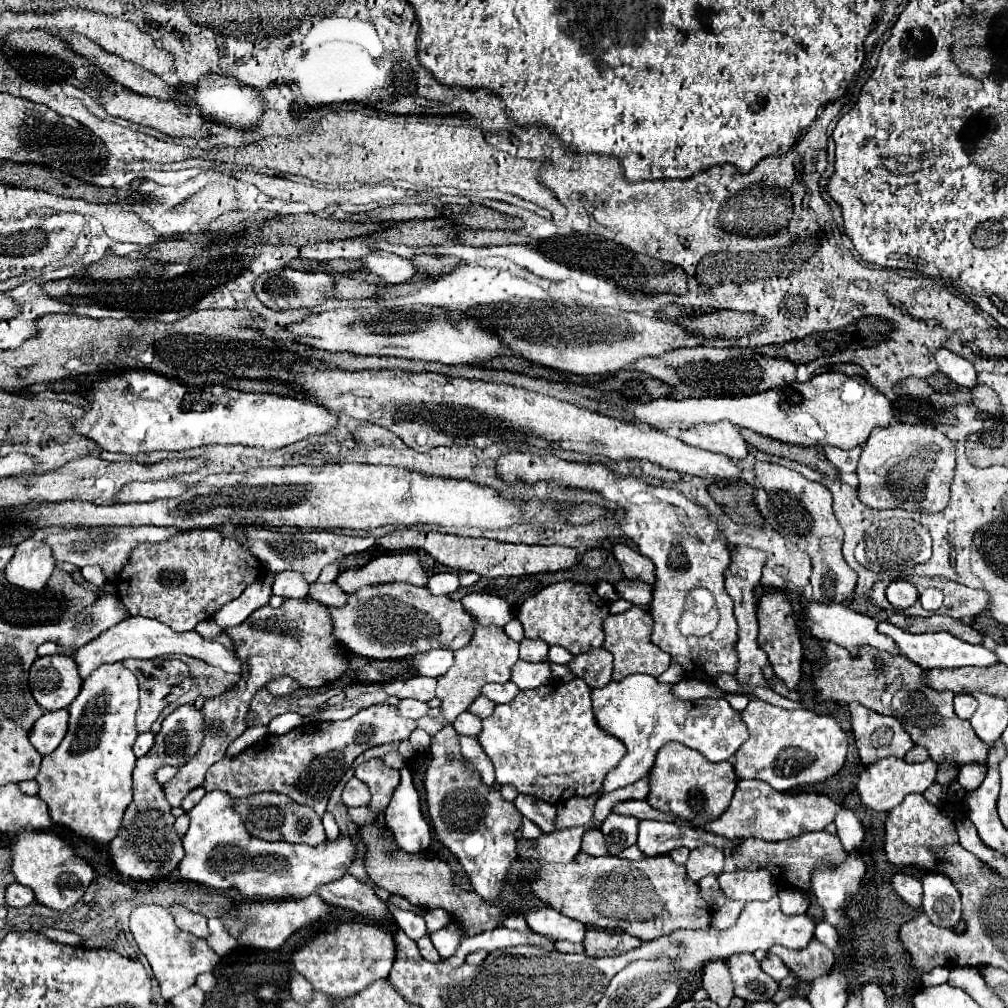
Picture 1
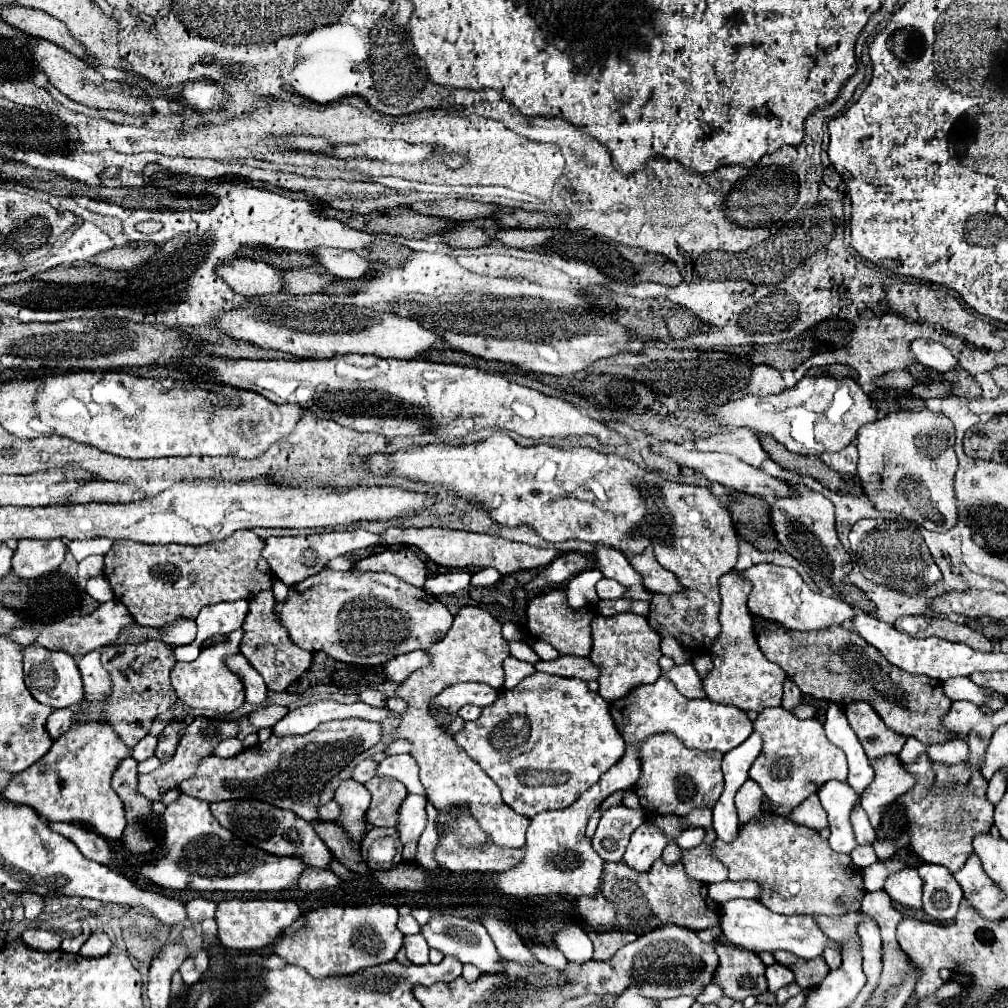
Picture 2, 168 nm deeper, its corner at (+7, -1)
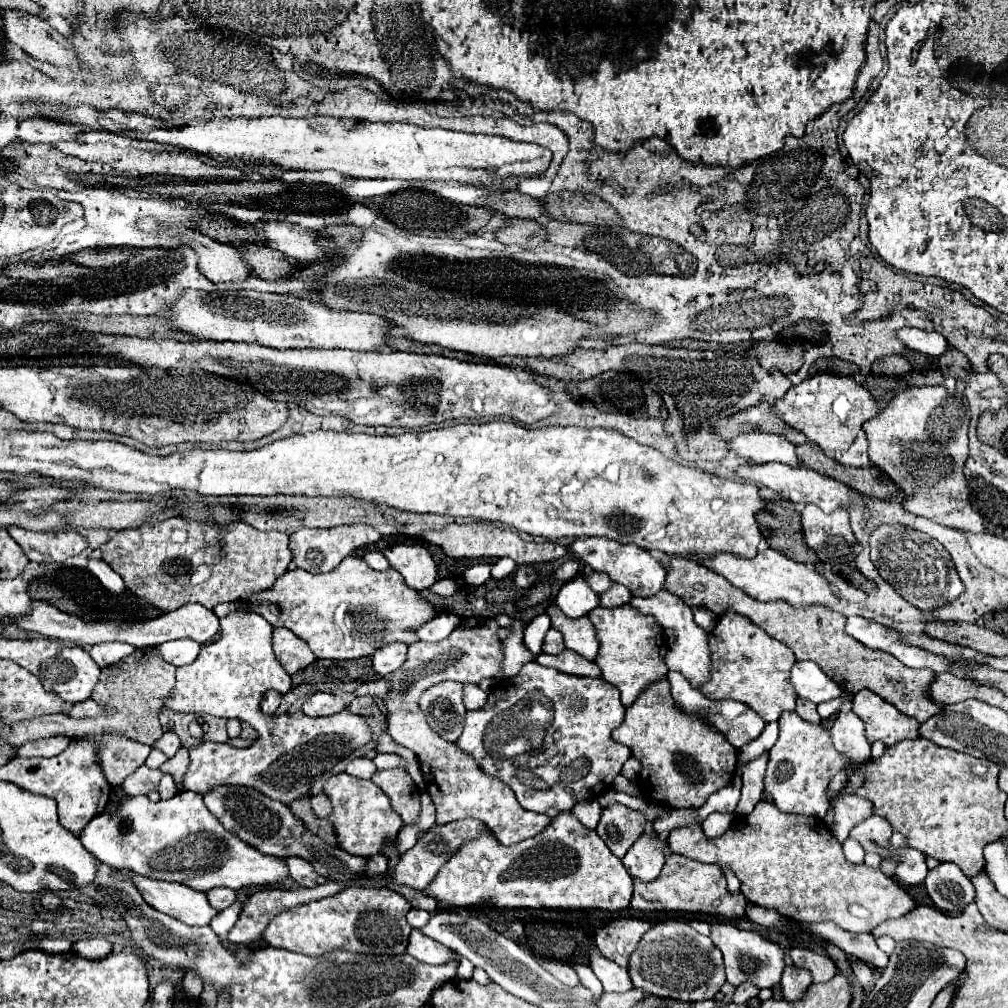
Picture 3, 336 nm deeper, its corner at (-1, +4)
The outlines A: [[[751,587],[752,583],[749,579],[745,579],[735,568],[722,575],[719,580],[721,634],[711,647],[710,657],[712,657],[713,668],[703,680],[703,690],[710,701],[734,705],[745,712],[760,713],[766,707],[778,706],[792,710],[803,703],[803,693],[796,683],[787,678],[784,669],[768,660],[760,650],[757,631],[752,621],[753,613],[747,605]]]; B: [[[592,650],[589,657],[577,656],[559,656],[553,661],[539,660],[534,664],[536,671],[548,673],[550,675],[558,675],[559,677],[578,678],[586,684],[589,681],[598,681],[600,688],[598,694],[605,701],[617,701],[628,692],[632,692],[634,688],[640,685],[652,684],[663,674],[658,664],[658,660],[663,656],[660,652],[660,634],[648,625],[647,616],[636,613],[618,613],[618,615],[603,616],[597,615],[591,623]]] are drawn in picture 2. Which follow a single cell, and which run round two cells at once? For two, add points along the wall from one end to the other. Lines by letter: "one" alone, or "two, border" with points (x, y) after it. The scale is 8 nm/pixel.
A: two, border (786, 677), (781, 684), (781, 705)
B: two, border (589, 657), (599, 669), (597, 680)

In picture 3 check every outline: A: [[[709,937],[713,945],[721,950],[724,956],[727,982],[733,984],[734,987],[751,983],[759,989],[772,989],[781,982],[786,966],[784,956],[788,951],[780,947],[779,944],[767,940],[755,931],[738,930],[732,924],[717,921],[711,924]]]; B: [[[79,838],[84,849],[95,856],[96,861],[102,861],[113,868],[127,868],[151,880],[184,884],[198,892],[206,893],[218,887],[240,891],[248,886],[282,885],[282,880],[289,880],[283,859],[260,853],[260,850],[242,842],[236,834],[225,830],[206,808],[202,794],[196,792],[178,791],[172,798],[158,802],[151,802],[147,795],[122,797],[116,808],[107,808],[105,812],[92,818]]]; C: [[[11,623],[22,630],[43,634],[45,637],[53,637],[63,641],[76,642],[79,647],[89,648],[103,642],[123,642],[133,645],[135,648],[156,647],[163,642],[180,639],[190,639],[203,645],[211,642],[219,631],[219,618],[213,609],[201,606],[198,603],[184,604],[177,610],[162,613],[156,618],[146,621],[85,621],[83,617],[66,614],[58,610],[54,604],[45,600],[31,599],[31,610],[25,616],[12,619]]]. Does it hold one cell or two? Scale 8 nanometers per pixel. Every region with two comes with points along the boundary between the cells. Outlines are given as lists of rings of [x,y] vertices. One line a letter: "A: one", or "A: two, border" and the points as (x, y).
A: one
B: one
C: one

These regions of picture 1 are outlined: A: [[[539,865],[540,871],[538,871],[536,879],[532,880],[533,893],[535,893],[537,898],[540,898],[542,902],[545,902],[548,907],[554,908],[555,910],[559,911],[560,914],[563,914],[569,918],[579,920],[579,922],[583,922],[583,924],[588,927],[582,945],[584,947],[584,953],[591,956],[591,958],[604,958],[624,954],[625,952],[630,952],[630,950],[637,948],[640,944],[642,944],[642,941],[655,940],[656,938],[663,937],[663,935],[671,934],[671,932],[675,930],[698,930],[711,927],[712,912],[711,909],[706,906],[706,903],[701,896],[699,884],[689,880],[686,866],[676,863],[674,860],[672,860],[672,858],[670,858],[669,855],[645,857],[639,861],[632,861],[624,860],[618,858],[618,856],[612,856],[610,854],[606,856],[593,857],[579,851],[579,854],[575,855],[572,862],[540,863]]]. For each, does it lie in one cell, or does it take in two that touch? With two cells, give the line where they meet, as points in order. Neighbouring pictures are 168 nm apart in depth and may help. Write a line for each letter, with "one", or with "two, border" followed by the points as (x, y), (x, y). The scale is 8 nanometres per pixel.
A: two, border (588, 927), (623, 930), (641, 941)

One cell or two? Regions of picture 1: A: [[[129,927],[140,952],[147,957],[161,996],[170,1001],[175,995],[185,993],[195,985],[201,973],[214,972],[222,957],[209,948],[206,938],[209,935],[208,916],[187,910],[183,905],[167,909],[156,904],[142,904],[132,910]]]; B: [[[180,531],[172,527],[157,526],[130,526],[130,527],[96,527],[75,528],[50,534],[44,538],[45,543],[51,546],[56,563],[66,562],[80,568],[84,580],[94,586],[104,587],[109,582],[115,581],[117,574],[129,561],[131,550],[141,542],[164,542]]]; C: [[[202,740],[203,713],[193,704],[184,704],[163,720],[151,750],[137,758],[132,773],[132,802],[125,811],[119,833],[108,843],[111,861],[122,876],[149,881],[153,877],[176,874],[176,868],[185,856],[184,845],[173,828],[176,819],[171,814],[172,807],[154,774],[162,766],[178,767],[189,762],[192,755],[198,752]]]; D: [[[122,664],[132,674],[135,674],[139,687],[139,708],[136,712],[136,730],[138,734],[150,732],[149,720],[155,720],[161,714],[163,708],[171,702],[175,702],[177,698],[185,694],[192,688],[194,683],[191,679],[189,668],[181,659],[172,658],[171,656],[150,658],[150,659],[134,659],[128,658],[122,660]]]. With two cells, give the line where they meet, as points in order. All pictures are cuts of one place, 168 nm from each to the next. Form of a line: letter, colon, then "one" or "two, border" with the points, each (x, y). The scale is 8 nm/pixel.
A: two, border (170, 911), (173, 921), (177, 926), (205, 939)
B: two, border (80, 568), (85, 565), (97, 564), (102, 569), (108, 582)
C: one
D: one

